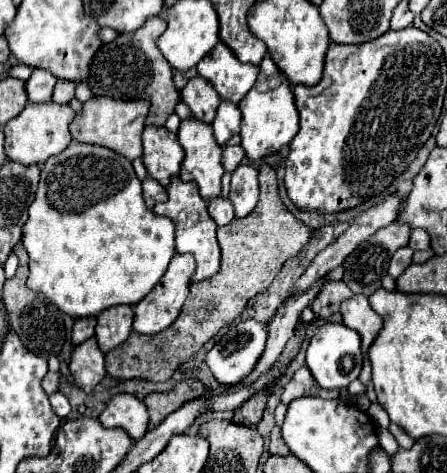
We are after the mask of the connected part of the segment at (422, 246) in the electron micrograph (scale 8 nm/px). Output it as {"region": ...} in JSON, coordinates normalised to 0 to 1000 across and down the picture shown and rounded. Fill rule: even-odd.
{"region":[[[922,484],[922,497],[917,497],[917,514],[913,514],[917,526],[926,531],[953,531],[962,522],[962,501],[949,484]]]}

